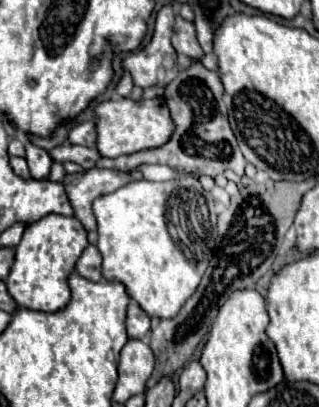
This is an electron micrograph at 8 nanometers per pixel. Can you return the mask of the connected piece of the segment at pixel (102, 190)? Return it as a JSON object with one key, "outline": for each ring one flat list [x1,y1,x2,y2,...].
{"outline":[[84,170,80,174,66,174,64,186,68,200,74,208,74,216,82,222,86,230,94,230,94,214,92,214,92,202,94,198,114,192,116,188,128,184,130,180,142,178,140,174,126,174,126,172,116,172,116,170]]}

